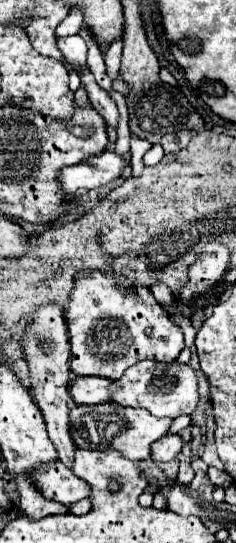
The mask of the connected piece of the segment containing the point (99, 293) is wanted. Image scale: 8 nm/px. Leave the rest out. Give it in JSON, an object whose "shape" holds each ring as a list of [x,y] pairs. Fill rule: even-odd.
{"shape":[[[78,275],[66,313],[74,375],[120,379],[124,371],[138,361],[154,359],[166,363],[178,359],[184,349],[182,329],[170,321],[146,287],[128,289],[128,285],[130,281],[116,275]],[[146,329],[150,329],[150,335]]]}

